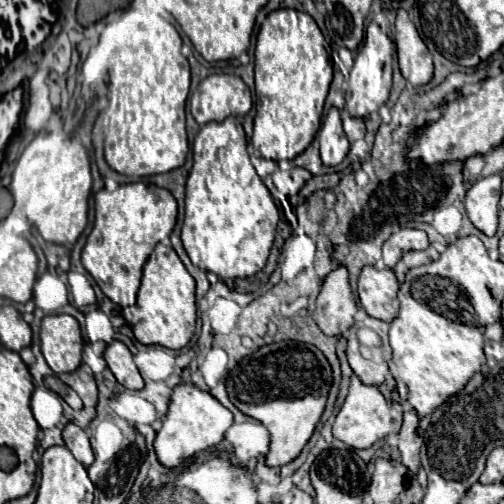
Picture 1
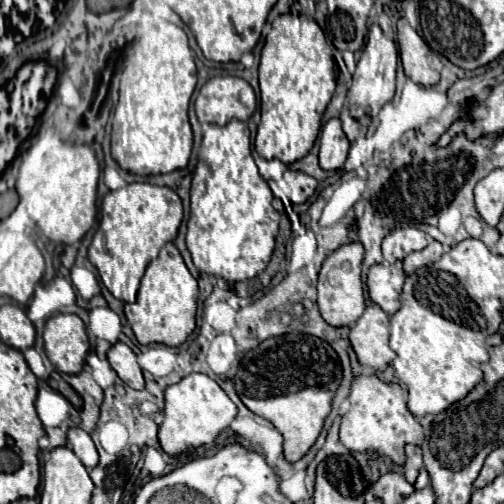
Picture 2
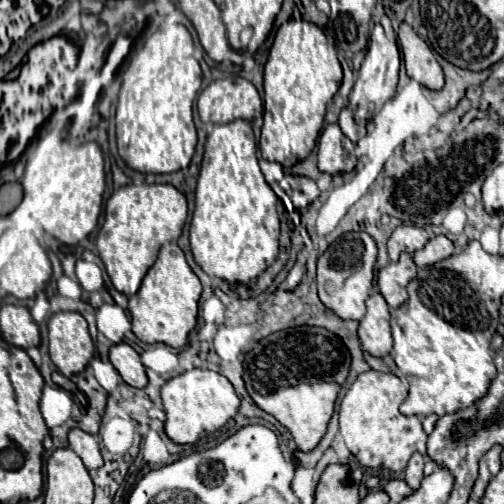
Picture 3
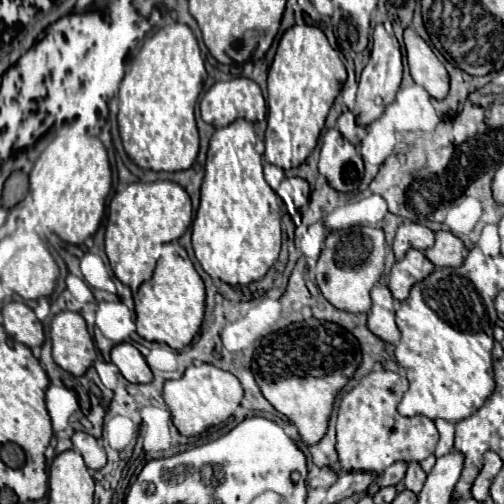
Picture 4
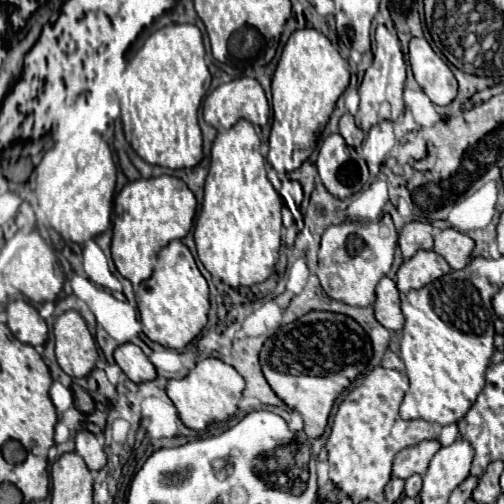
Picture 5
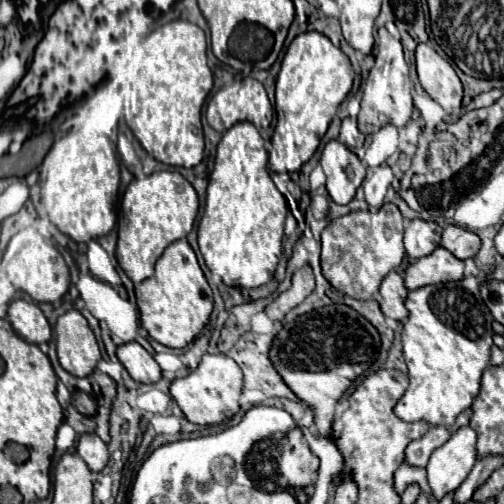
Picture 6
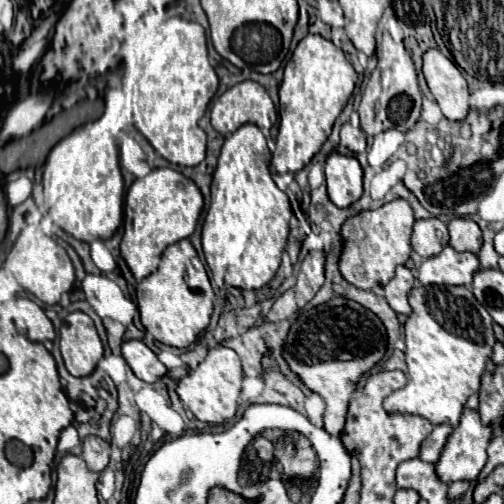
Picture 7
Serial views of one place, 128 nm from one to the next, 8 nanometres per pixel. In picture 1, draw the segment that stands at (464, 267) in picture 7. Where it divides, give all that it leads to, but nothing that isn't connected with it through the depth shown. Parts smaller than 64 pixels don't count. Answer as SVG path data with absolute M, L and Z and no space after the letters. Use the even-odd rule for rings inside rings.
M366 266L358 278L358 298L364 310L384 322L392 322L398 316L398 280L392 268L376 270Z

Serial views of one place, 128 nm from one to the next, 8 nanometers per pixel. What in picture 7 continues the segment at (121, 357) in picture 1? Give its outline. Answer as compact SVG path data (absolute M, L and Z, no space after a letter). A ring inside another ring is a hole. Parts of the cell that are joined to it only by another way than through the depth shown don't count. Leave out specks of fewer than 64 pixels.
M142 340L124 342L122 356L130 364L132 372L144 382L158 382L168 372L166 366L158 360L158 356Z

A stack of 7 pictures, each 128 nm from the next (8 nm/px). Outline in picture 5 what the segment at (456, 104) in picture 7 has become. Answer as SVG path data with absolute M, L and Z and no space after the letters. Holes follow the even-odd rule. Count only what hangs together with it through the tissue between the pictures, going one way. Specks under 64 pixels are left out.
M424 38L410 40L408 60L416 82L422 86L422 90L434 104L446 106L456 98L458 82L452 70Z

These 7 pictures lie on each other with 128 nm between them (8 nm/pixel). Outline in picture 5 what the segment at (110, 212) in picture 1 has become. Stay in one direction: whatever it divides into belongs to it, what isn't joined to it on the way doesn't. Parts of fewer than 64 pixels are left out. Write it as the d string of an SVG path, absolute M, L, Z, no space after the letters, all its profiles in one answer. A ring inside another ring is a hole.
M176 176L140 178L128 182L116 196L114 222L112 222L112 260L118 272L134 286L152 276L156 256L170 240L184 238L196 216L196 198L190 188Z

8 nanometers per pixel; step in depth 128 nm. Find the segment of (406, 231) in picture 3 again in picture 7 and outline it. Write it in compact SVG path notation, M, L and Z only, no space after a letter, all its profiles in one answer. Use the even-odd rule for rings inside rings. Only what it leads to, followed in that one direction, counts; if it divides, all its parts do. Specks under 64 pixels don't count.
M430 218L430 220L416 220L414 234L412 234L412 248L422 258L432 258L442 252L442 248L448 244L448 228L442 220Z

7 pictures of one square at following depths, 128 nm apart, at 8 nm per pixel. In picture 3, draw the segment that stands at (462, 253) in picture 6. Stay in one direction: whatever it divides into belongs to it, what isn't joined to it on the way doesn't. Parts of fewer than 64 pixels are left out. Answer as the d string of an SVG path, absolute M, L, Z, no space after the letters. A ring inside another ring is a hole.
M434 236L422 250L414 252L414 262L418 268L432 266L440 260L446 260L448 256L454 254L454 244L446 236Z

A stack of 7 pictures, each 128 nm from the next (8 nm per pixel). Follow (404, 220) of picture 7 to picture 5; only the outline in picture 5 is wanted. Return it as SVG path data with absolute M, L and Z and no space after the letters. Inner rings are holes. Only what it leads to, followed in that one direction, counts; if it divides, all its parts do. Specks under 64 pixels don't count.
M384 214L378 222L342 222L330 226L322 234L322 246L318 252L318 278L324 292L348 306L372 306L374 288L382 276L388 274L394 262L394 250L398 234L392 224L392 216Z

